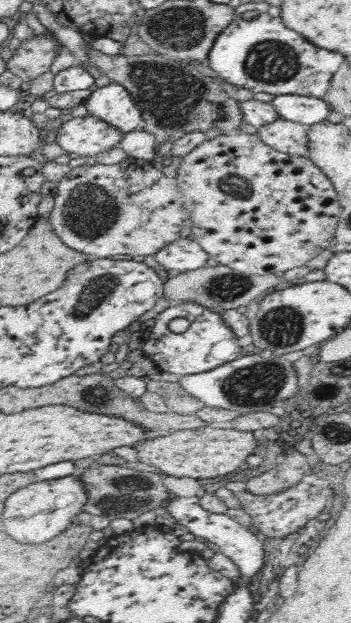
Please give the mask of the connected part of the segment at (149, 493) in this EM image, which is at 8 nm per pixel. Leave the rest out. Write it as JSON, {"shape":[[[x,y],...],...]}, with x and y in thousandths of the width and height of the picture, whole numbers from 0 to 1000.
{"shape":[[[291,746],[288,751],[248,751],[228,756],[228,769],[239,772],[239,778],[251,785],[251,806],[239,812],[239,820],[268,825],[268,828],[302,828],[313,836],[330,835],[330,831],[387,835],[427,819],[470,815],[490,799],[507,798],[467,778],[467,759],[462,758],[410,762],[376,758],[359,748]]]}

